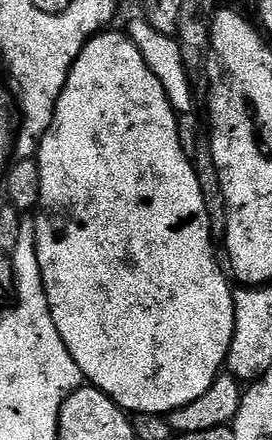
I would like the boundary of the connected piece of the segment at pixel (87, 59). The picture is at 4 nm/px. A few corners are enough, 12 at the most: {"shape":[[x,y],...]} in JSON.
{"shape":[[132,38],[35,158],[55,329],[126,413],[222,374],[234,288]]}

